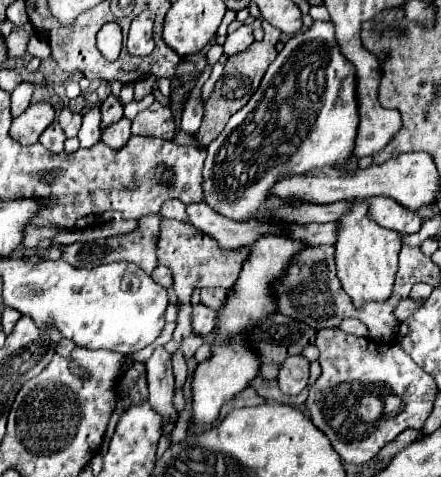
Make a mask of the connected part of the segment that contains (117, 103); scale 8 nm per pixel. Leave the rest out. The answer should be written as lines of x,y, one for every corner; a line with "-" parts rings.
109,95
103,103
101,103
101,127
103,125
111,125
115,121
119,121
123,117
123,103
119,97

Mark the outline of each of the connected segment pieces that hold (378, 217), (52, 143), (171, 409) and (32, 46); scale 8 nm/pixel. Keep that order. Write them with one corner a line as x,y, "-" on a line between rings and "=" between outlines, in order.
377,195
377,197
365,199
365,203
369,205
369,217
381,227
393,229
401,235
417,233
421,227
421,217
417,213
403,209
403,205
399,205
397,201
391,201
389,197
=
51,123
43,133
41,133
41,137
39,137
39,143
45,147
45,149
49,149
49,151
53,151
53,153
59,153
59,151
63,151
63,143
65,143
65,133
61,131
61,127
59,127
59,123
=
157,347
147,367
147,381
149,381
149,405
155,413
161,415
161,435
169,435
177,421
177,411
173,405
173,371
171,371
171,355
=
33,35
33,37
31,37
27,51
29,51
33,57
39,57
41,61
49,59
49,55
51,55
51,51
49,51
49,45
47,45
47,43
45,43
41,37
37,37
37,35

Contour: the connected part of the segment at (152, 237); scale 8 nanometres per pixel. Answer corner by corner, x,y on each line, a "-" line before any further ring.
145,215
145,223
139,223
139,227
131,233
125,235
115,235
115,237
107,237
107,239
97,239
93,243
73,243
73,245
63,245
63,261
67,261
69,265
77,267
77,269
93,269
105,263
113,263
113,261
129,261
135,263
137,267
141,267
145,273
153,273
153,269
157,267
157,237
159,237
159,223
161,217
155,215

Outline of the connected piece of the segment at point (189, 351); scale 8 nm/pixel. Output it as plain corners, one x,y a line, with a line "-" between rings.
191,333
191,335
183,340
181,343
181,349
184,353
185,359
188,361
190,358
194,356
196,350
203,344
203,338
199,335
195,335
195,333

